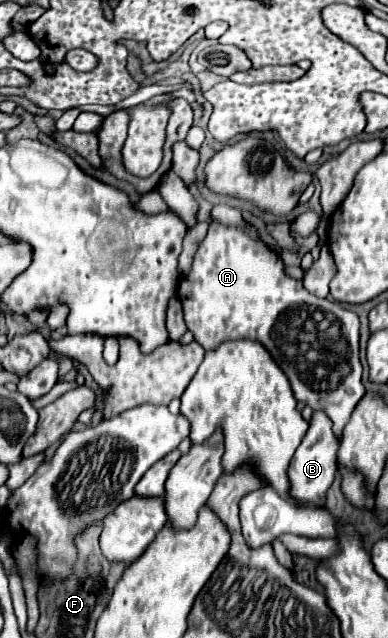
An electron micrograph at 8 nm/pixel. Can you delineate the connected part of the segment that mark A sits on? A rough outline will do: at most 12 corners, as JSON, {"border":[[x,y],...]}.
{"border":[[210,223],[178,283],[214,349],[260,341],[336,437],[366,393],[358,315],[244,227]]}

